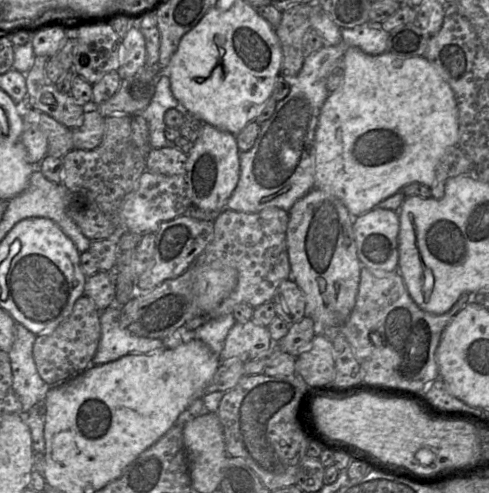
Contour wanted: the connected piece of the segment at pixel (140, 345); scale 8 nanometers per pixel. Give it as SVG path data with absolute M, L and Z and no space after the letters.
M108 307L100 314L101 338L97 352L92 360L91 366L102 365L115 361L131 353L148 353L153 351L162 351L164 347L162 340L139 337L132 334L127 328L119 326L120 310Z

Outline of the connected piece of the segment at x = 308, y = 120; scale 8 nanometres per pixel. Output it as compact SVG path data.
M367 22L354 28L342 28L341 42L338 45L324 45L318 51L306 55L303 66L296 76L284 76L290 85L288 95L277 102L272 116L260 124L260 131L253 147L239 154L239 180L226 203L226 208L232 211L257 213L267 208L281 208L289 211L296 201L304 197L314 186L315 176L315 131L321 108L329 95L327 78L331 69L343 61L345 50L349 46L360 48L369 55L379 55L386 52L389 33L381 28L380 23Z

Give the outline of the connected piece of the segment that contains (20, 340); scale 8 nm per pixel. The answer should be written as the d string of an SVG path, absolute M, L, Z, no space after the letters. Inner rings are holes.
M15 324L14 341L9 350L13 374L12 390L22 404L26 414L44 397L50 386L41 378L36 368L33 348L37 335L21 324Z

